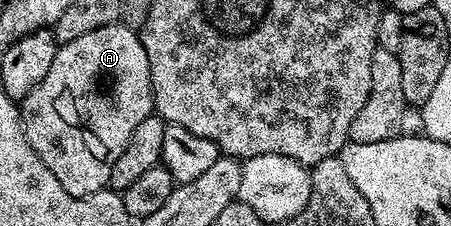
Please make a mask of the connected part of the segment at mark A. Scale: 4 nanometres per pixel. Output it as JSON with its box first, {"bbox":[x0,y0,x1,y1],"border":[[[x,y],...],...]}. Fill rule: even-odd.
{"bbox":[21,23,155,197],"border":[[[122,23],[109,27],[97,27],[81,39],[62,42],[56,48],[53,64],[45,79],[29,91],[21,103],[23,130],[29,139],[29,147],[37,151],[41,163],[53,171],[57,183],[74,197],[88,197],[111,184],[113,163],[121,159],[121,151],[129,143],[137,123],[152,116],[155,96],[151,90],[149,59],[145,55],[142,36]]]}

